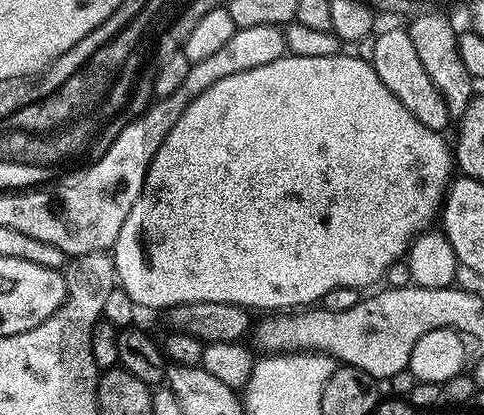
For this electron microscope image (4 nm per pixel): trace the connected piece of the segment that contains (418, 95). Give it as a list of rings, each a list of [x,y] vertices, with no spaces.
[[[402,26],[380,31],[373,36],[374,55],[372,54],[372,62],[380,81],[384,81],[384,85],[392,89],[396,101],[400,101],[400,105],[404,105],[404,109],[408,109],[408,113],[412,113],[412,117],[420,121],[420,125],[428,125],[428,129],[439,133],[445,132],[445,127],[452,122],[451,113],[444,105],[444,97],[440,97],[440,89],[432,85],[432,77],[428,77],[424,70],[416,53],[416,45],[412,45],[409,30]]]

